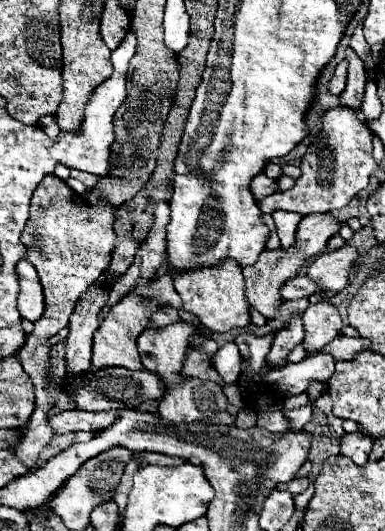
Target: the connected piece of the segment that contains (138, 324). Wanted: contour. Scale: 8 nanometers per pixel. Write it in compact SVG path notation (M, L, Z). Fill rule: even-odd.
M134 289L128 291L118 303L114 303L106 317L100 321L100 327L94 333L92 347L92 367L126 367L126 369L142 369L136 339L146 327L146 317L150 317L150 305L142 301L142 297L134 297Z

